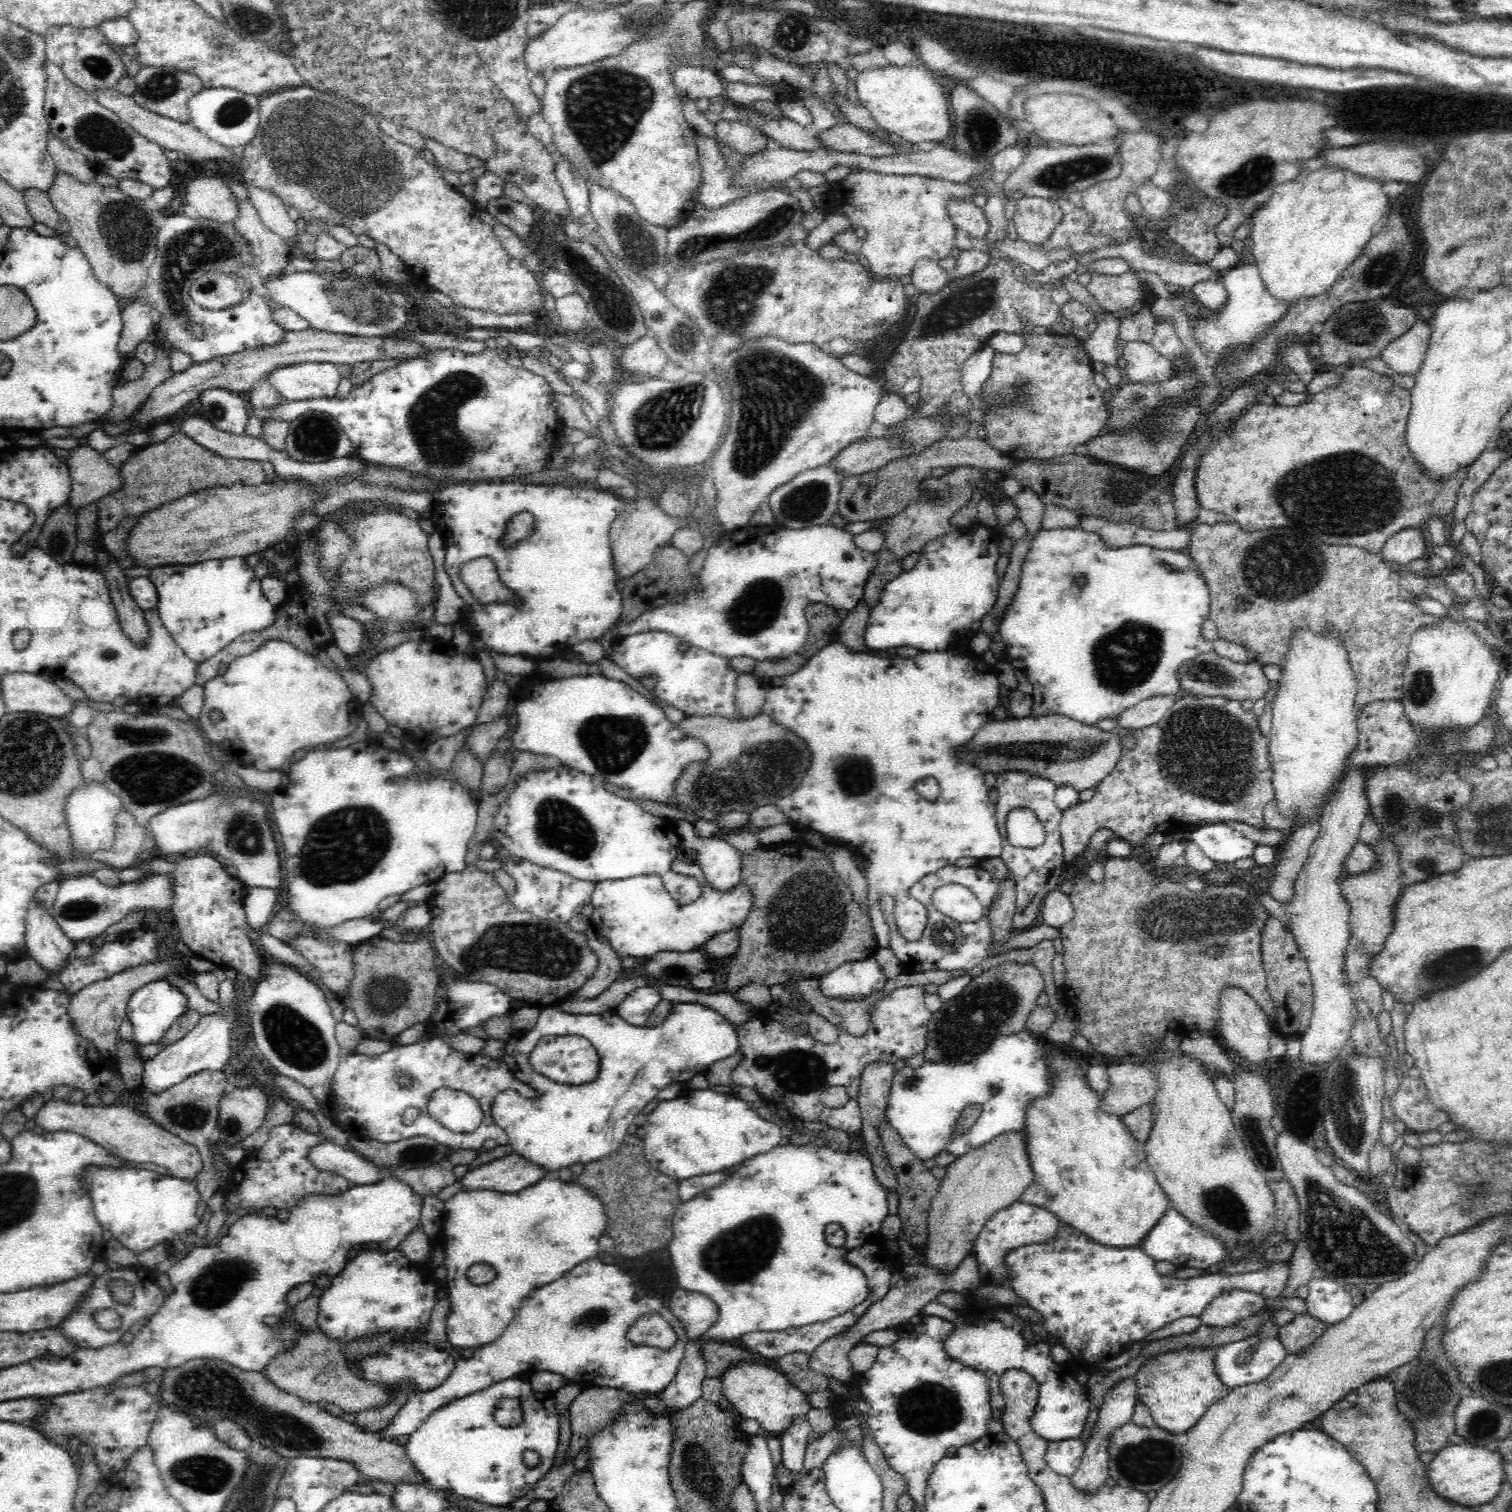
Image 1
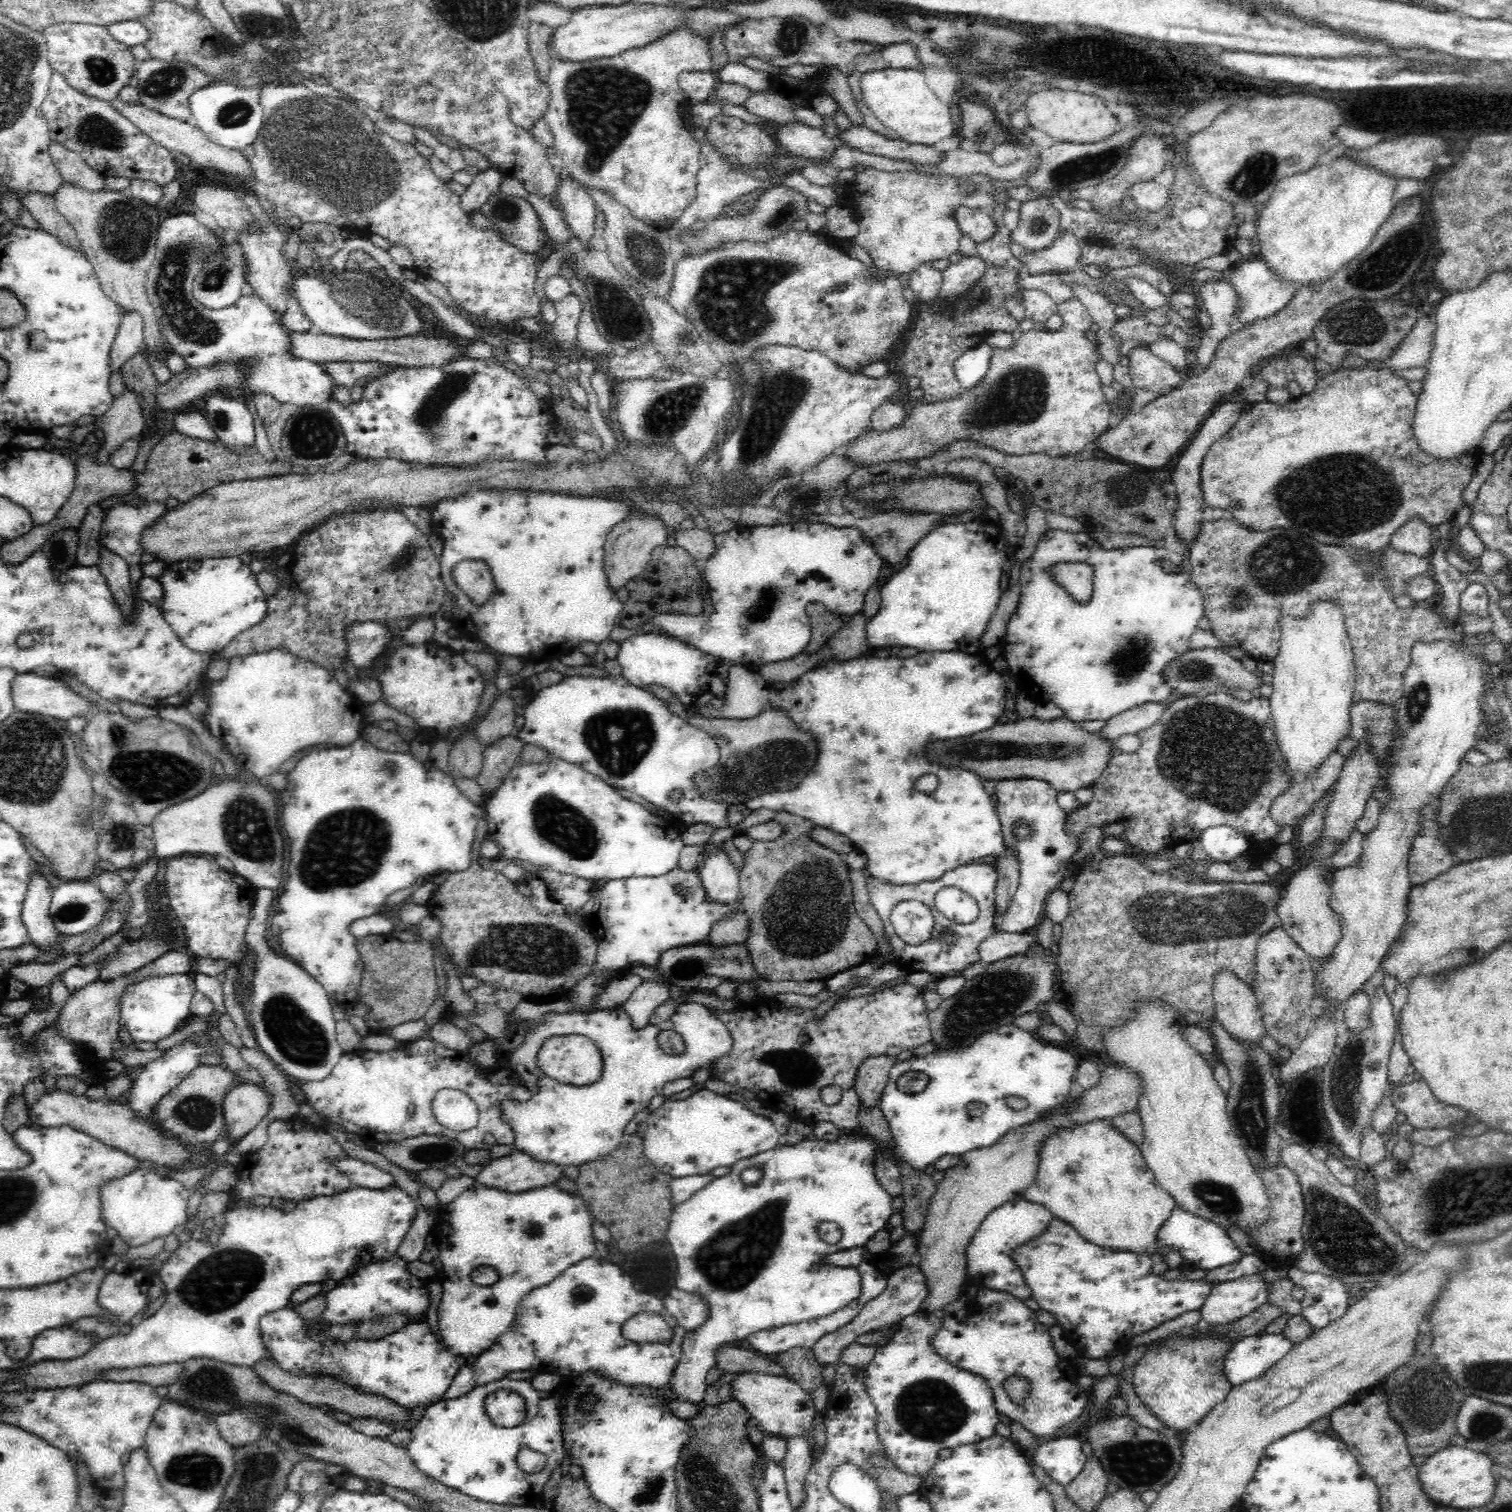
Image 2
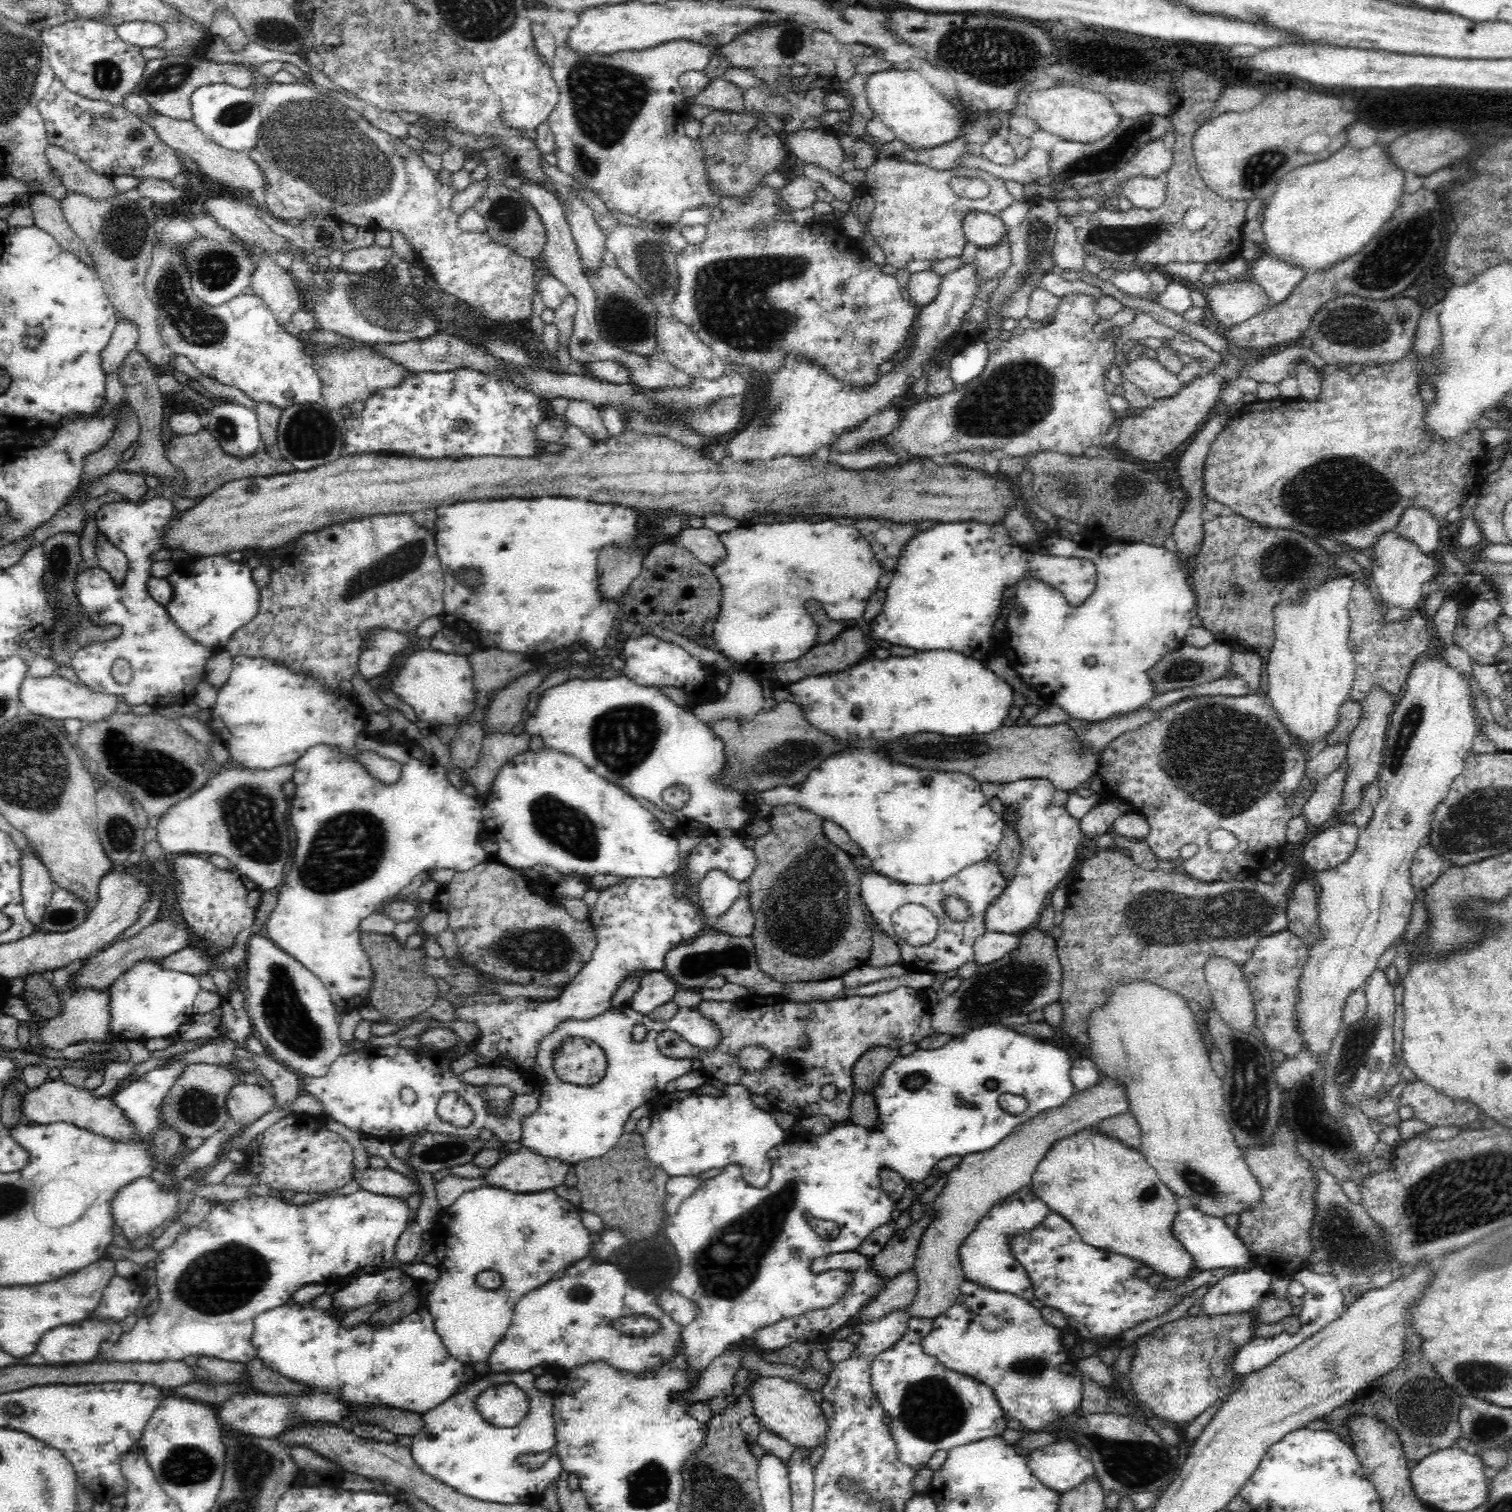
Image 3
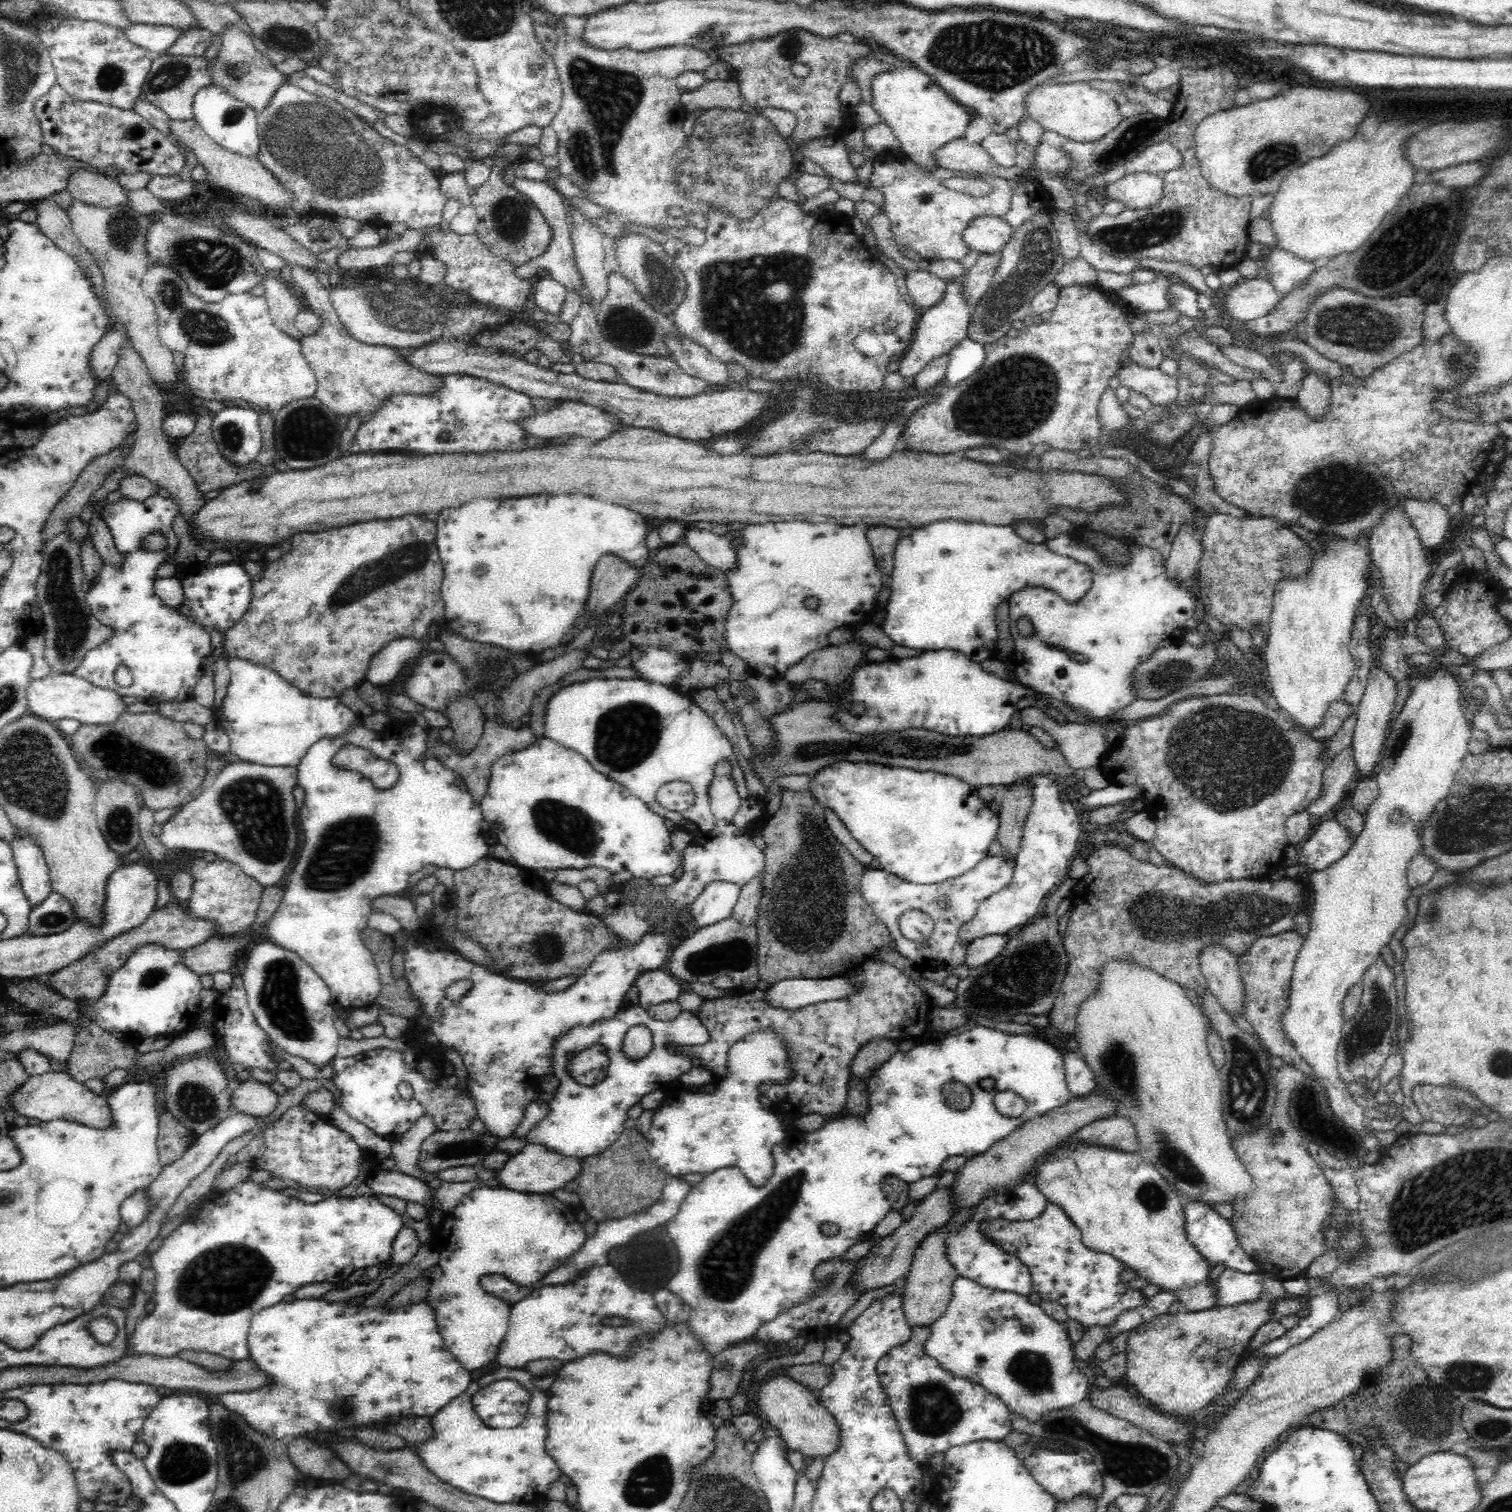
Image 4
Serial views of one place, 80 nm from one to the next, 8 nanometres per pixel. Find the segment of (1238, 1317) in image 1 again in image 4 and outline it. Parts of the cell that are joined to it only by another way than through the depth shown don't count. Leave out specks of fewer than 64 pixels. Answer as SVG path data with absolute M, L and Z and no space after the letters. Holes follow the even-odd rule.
M1224 1269L1215 1286L1219 1297L1216 1298L1213 1309L1256 1302L1264 1291L1263 1283L1264 1273L1261 1270L1246 1274Z

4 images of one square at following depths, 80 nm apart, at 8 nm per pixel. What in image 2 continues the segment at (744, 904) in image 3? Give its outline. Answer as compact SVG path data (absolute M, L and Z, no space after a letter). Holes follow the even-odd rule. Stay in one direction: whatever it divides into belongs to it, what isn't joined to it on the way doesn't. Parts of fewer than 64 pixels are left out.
M736 913L731 919L724 919L716 923L706 940L712 947L728 947L745 943L748 937L748 917L746 913Z

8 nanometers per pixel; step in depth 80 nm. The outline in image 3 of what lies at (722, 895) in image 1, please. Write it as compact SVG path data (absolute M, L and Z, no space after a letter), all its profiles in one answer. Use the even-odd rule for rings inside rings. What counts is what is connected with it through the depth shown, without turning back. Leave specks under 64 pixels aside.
M673 875L654 879L641 877L624 878L613 886L599 890L598 900L588 914L588 920L590 920L592 930L594 930L594 934L598 939L596 950L591 960L585 964L574 980L563 987L558 1000L554 1000L554 1002L532 1002L532 1000L520 998L520 1000L512 1002L510 1006L502 1004L498 996L492 996L492 988L490 988L488 982L484 984L486 992L484 992L484 986L478 986L480 984L478 980L482 980L480 973L476 972L476 969L464 965L464 962L460 961L457 956L454 957L454 960L450 960L448 964L442 958L440 960L428 958L426 964L424 964L428 974L432 974L433 978L444 976L452 986L448 996L446 996L448 1002L456 1002L458 994L470 996L476 1002L472 1006L458 1008L456 1014L458 1014L460 1020L474 1022L480 1028L480 1036L472 1042L472 1048L476 1048L476 1052L480 1054L480 1066L490 1066L490 1068L508 1066L510 1070L521 1074L522 1072L530 1072L532 1070L532 1058L534 1058L534 1052L536 1052L536 1042L539 1042L544 1034L552 1032L557 1025L560 1025L560 1022L568 1021L568 1018L586 1020L586 1018L592 1018L592 1016L599 1016L604 1013L608 1008L611 1008L612 994L616 993L616 988L620 986L620 981L624 981L624 978L637 973L663 971L664 956L672 948L689 942L693 938L698 938L706 930L707 925L705 924L705 916L703 916L703 912L699 908L697 890L696 894L689 894L687 890L684 890L680 896L676 896L674 892L678 882L675 883L672 880Z

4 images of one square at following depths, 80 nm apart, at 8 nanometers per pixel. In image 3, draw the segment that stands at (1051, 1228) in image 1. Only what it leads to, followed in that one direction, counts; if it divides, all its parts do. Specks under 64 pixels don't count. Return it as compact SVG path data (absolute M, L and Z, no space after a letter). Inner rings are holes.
M1030 1186L1024 1187L1016 1192L1016 1195L1010 1195L991 1208L959 1248L959 1259L964 1269L965 1278L969 1282L976 1282L978 1285L991 1288L991 1290L1009 1293L1032 1301L1035 1298L1034 1287L1032 1287L1024 1267L1013 1257L1009 1242L1016 1234L1024 1234L1035 1229L1050 1212L1051 1210L1044 1204L1044 1201L1034 1198Z

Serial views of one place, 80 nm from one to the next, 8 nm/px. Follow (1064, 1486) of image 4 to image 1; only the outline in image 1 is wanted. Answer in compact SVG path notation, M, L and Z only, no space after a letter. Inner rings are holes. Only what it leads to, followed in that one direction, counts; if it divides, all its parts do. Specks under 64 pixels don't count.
M1062 1439L1049 1442L1044 1454L1045 1462L1053 1472L1072 1476L1081 1464L1085 1443L1080 1439Z

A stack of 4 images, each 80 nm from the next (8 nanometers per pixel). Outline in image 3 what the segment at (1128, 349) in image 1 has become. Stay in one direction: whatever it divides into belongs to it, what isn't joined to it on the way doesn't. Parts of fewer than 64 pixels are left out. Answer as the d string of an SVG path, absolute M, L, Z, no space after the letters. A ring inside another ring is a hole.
M1144 354L1128 364L1123 374L1132 385L1156 400L1174 397L1183 388L1176 374L1162 367L1157 359L1152 360Z

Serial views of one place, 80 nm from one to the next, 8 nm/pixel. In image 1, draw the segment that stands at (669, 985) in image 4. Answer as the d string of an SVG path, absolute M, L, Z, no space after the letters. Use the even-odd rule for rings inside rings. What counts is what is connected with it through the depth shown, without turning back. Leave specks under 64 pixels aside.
M651 987L636 988L614 1008L614 1011L618 1017L634 1026L647 1026L647 1020L660 1000L658 990Z

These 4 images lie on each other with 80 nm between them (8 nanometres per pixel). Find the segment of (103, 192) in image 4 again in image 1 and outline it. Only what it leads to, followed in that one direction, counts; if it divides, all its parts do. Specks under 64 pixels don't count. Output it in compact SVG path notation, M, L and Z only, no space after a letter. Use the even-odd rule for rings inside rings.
M48 132L46 146L58 170L75 176L80 182L91 182L94 180L95 171L88 165L87 158L73 151L55 134Z

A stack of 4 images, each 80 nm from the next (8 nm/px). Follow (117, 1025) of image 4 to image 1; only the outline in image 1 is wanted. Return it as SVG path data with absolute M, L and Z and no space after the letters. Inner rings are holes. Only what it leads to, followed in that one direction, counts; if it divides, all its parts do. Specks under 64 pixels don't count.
M164 979L149 982L134 992L127 1004L127 1016L133 1024L133 1040L138 1045L158 1043L168 1027L188 1010L187 996Z

